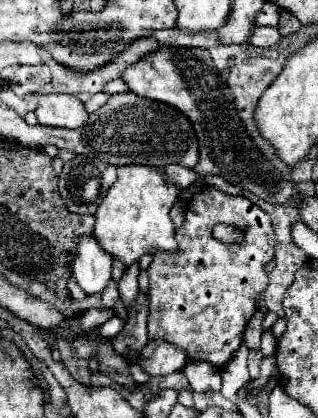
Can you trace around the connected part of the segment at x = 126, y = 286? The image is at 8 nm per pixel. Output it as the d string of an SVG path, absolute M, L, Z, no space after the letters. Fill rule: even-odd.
M135 262L135 264L131 264L131 266L125 270L123 278L119 280L119 294L121 294L121 300L123 300L125 308L131 308L133 300L135 300L137 294L139 294L137 274L139 274L139 264Z

